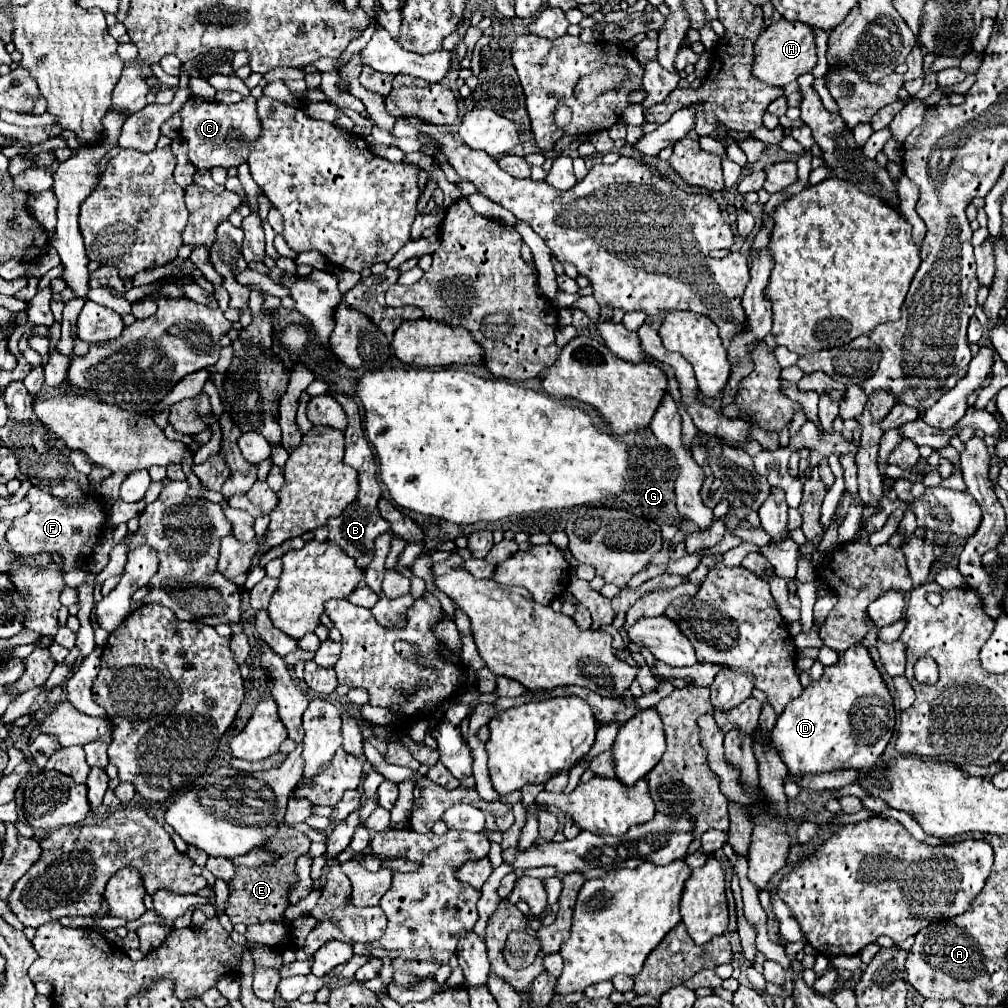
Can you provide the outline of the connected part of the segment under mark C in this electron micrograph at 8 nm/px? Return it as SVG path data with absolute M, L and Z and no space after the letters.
M248 96L240 104L220 104L220 102L200 102L190 98L182 110L182 128L180 134L188 142L190 160L198 170L208 170L214 166L240 166L248 160L250 146L260 134L260 120L256 118L256 98Z

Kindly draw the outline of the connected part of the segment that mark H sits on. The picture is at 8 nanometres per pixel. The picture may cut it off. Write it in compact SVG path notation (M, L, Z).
M780 20L776 24L770 24L758 38L756 46L754 46L754 54L756 54L756 66L754 72L756 78L760 78L762 82L770 84L770 86L786 86L794 80L798 80L798 76L812 72L812 68L818 62L816 56L816 42L814 42L814 28L802 22L790 22L790 20Z

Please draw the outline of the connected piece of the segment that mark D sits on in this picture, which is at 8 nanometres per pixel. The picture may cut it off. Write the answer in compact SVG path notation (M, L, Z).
M858 642L842 652L834 666L824 668L824 676L818 682L806 686L804 692L786 706L772 730L772 746L780 750L790 774L820 774L842 768L870 770L880 764L880 756L892 738L894 722L894 704L888 686L874 666L868 648Z

